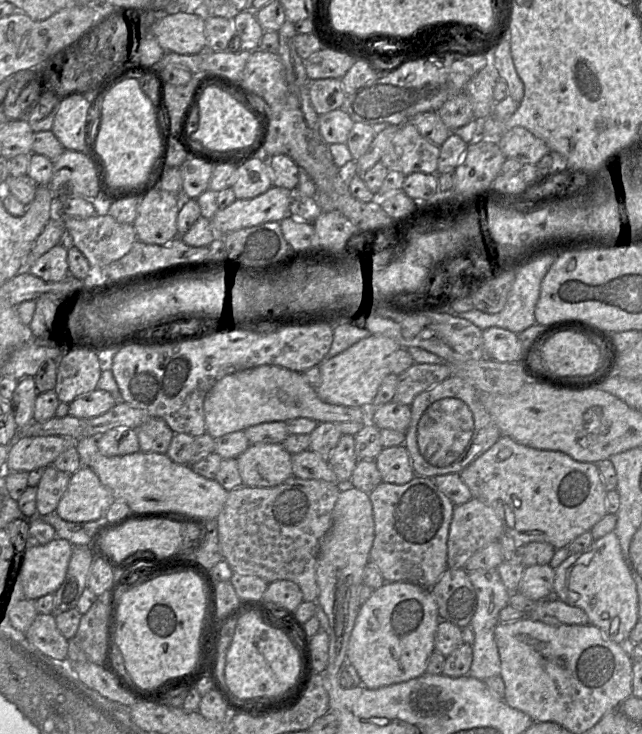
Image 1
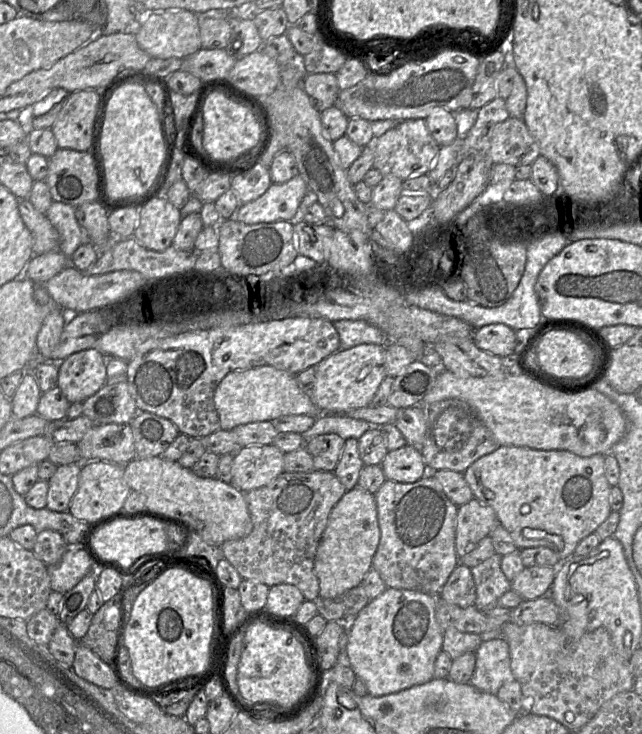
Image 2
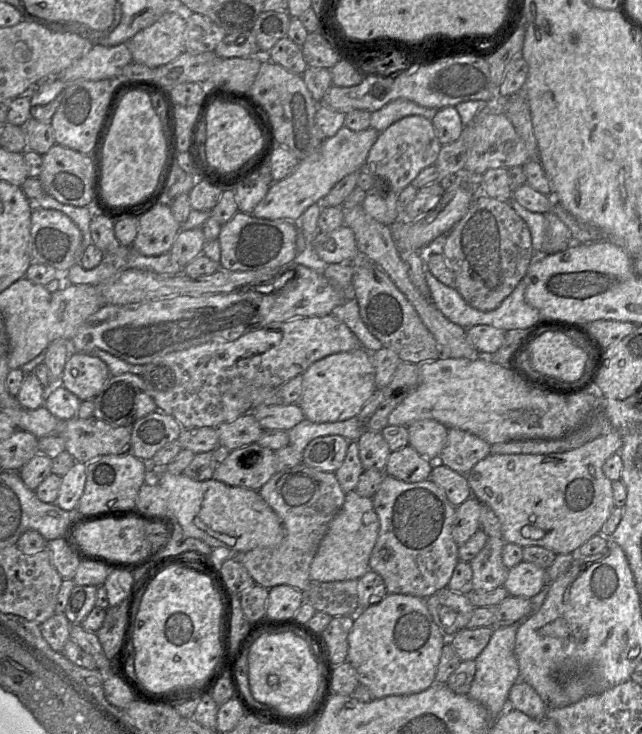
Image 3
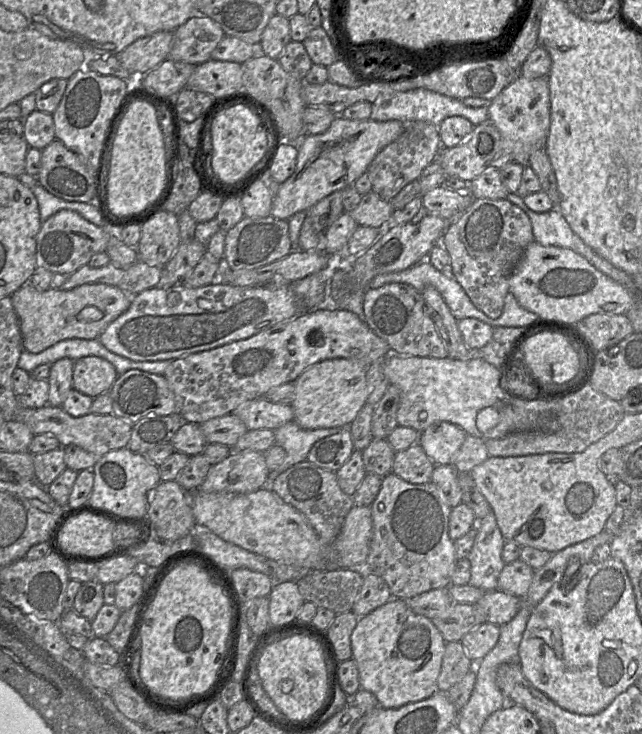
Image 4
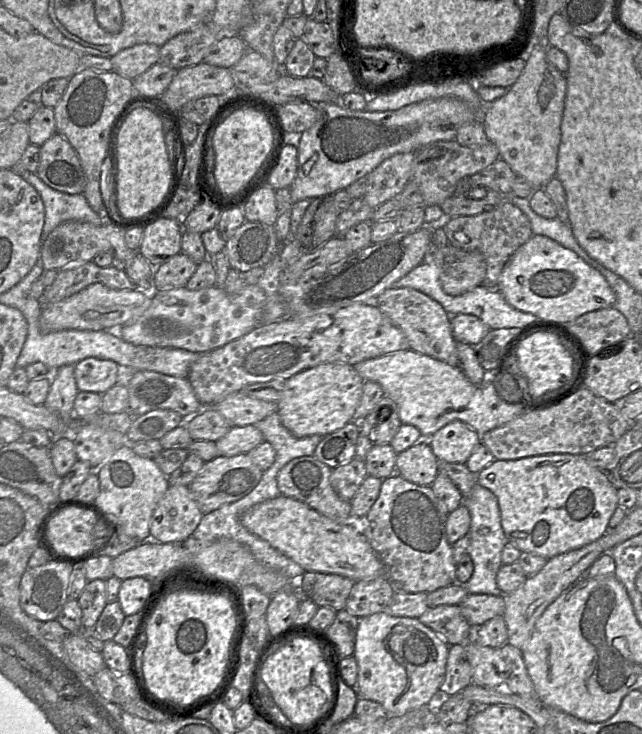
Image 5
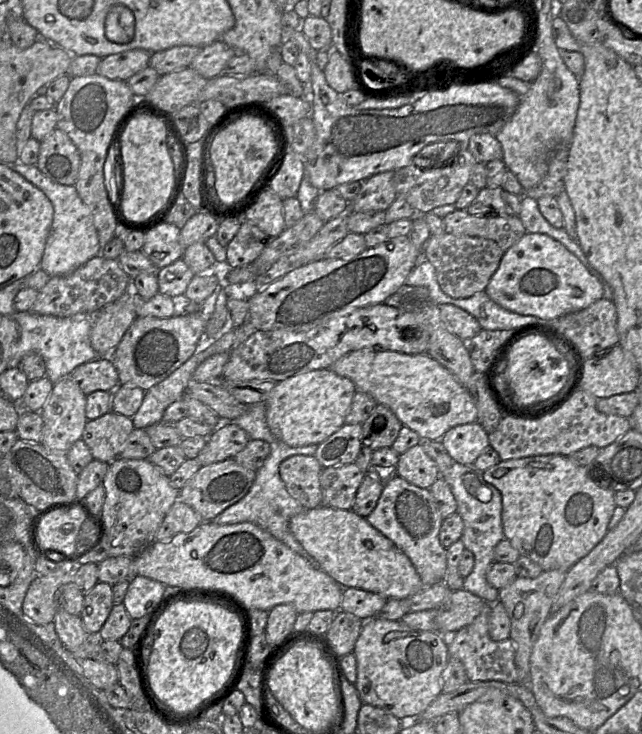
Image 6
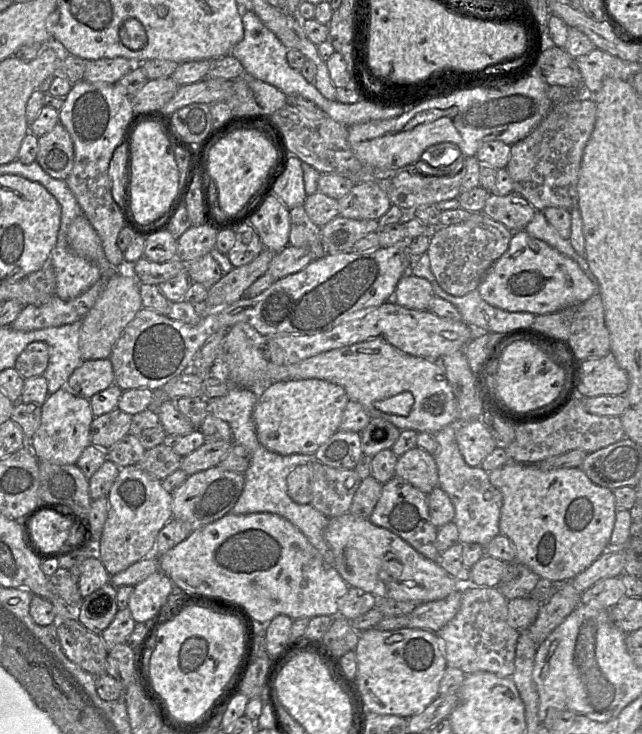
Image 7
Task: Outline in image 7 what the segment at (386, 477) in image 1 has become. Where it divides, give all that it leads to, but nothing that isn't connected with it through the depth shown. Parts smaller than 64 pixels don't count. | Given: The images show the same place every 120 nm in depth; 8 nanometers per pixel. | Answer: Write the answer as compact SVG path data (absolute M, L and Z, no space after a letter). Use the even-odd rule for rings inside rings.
M418 446L398 457L396 476L428 495L439 486L438 467L434 456Z

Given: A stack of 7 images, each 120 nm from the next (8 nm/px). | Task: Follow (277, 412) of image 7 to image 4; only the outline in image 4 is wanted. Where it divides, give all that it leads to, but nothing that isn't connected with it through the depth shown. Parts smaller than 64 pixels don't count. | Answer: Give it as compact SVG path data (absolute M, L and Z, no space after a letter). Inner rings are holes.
M347 358L328 359L310 366L293 382L293 420L303 429L349 427L369 395L366 375L367 365Z

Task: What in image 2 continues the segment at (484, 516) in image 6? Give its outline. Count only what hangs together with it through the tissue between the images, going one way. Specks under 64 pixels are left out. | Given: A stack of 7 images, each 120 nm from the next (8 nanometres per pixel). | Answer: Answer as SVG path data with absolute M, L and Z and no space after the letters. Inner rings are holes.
M495 553L470 568L476 588L475 607L481 612L487 612L496 606L497 600L511 590L511 581L506 578L500 567L501 557Z

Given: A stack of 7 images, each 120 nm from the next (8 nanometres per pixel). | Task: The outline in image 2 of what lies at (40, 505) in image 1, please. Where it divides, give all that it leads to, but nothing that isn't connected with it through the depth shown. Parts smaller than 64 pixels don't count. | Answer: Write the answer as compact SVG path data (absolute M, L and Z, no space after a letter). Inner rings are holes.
M79 463L57 466L54 475L48 480L46 508L55 512L68 511L78 488L80 470Z

